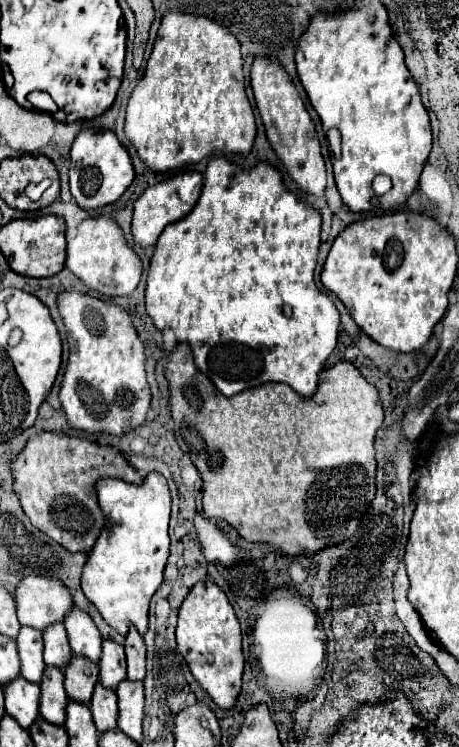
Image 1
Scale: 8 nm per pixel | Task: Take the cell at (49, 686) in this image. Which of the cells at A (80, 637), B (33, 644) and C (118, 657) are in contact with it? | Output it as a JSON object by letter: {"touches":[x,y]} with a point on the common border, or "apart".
{"A":"apart","B":{"touches":[42,675]},"C":"apart"}

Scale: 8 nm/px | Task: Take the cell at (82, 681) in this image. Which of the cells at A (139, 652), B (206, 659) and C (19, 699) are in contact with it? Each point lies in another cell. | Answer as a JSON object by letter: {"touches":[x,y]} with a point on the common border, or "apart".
{"A":"apart","B":"apart","C":"apart"}

